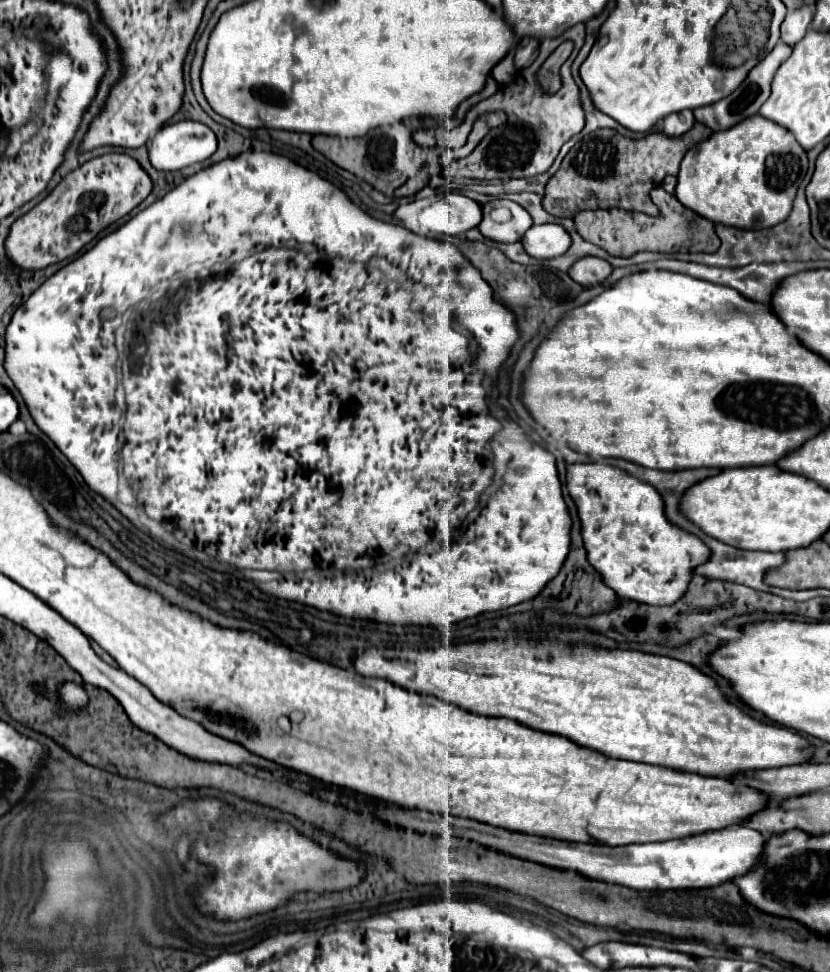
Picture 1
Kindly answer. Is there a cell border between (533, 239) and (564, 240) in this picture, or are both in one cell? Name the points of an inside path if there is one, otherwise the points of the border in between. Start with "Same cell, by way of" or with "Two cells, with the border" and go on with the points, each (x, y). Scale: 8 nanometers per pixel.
Same cell, by way of (546, 232)

